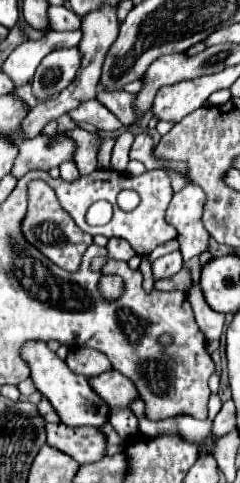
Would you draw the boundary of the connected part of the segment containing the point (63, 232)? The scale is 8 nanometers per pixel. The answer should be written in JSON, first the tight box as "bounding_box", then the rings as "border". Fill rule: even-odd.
{"bounding_box":[22,180,92,272],"border":[[[32,180],[28,184],[28,214],[22,222],[22,232],[26,240],[34,244],[46,258],[68,272],[76,272],[80,268],[84,250],[92,244],[92,236],[74,224],[74,220],[62,210],[54,190],[44,180]]]}

